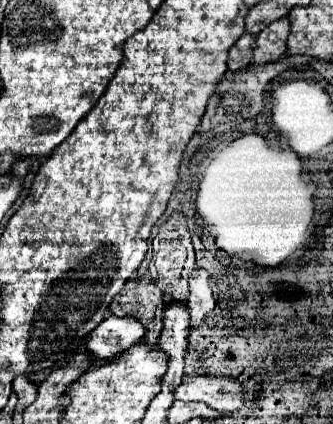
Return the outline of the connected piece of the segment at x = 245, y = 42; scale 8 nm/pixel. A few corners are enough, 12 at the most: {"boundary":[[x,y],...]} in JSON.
{"boundary":[[243,35],[229,51],[229,73],[251,63],[255,35]]}

